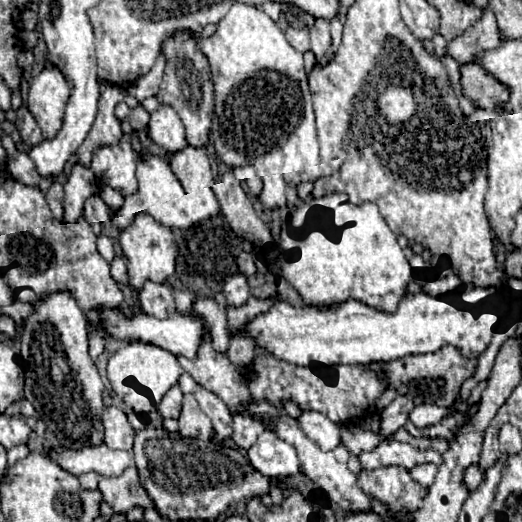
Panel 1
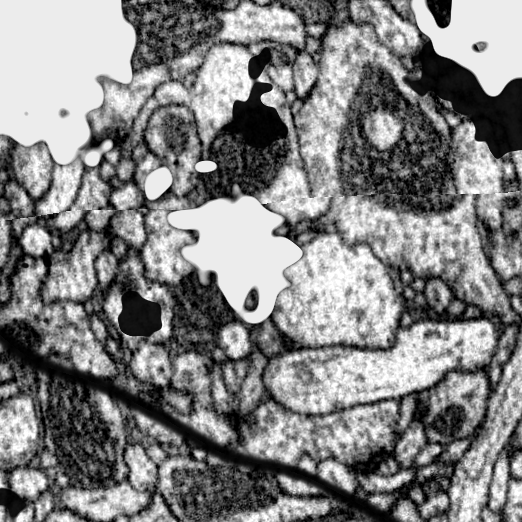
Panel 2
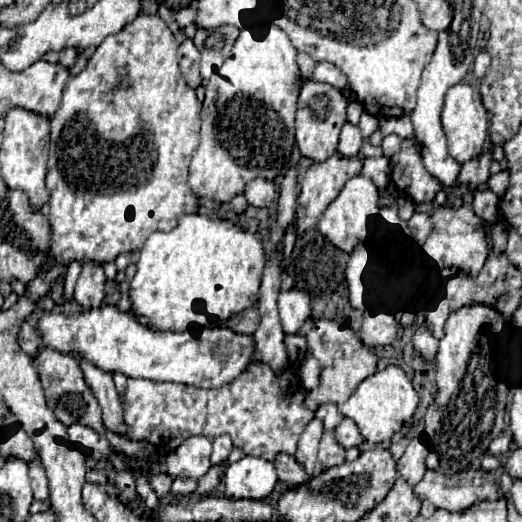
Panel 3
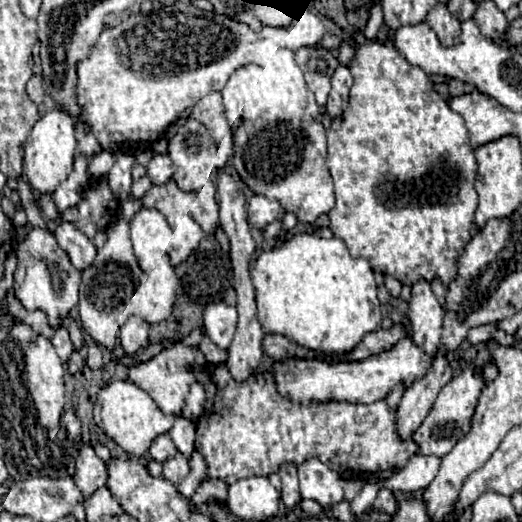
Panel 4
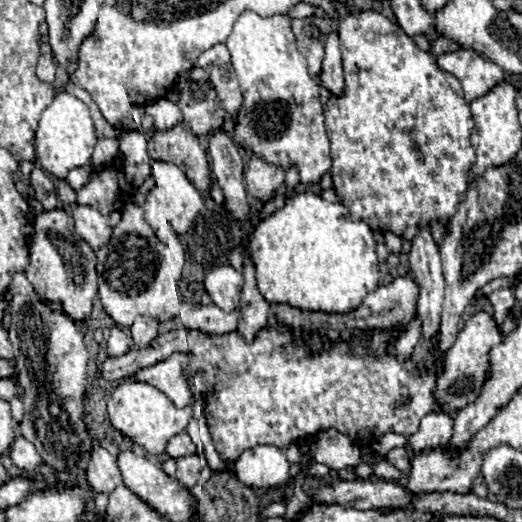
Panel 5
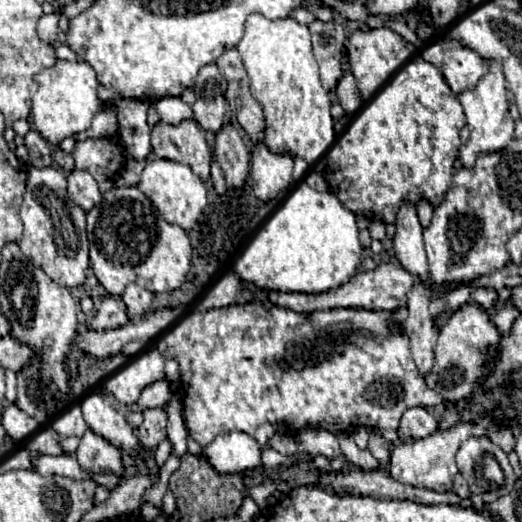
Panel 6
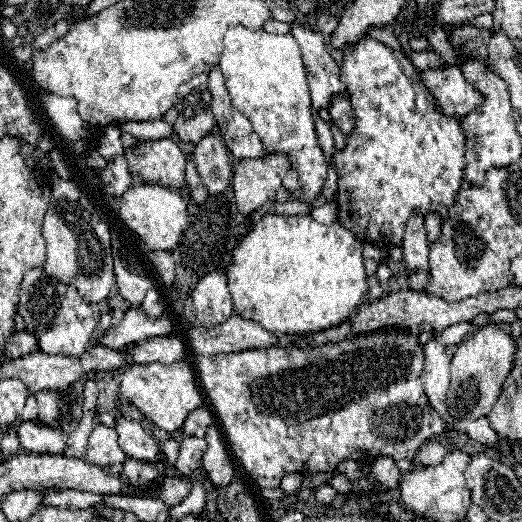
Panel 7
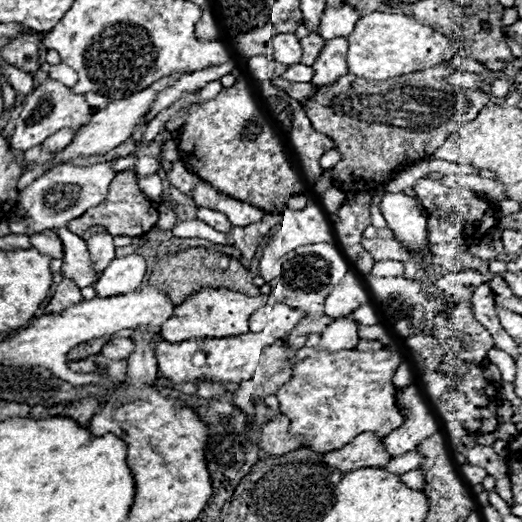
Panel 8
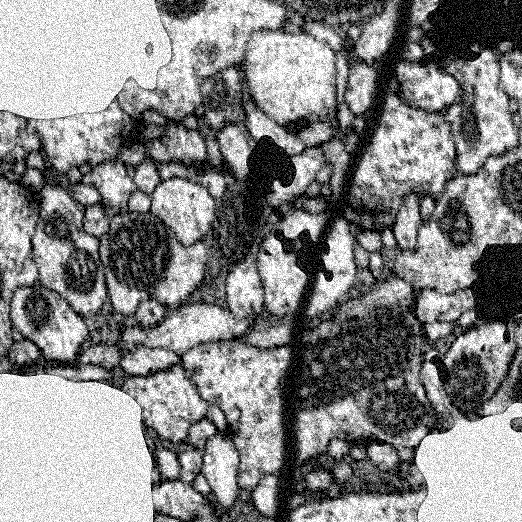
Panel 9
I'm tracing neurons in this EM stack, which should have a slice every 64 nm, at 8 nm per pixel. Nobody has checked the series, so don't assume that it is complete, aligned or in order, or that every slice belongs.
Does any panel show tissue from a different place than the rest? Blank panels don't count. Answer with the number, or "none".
8

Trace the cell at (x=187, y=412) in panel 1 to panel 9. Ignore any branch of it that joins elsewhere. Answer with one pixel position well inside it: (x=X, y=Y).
(x=191, y=460)

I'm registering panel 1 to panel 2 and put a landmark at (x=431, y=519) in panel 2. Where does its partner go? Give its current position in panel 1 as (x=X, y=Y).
(x=418, y=480)

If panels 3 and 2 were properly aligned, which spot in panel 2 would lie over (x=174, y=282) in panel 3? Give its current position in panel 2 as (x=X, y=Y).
(x=351, y=302)

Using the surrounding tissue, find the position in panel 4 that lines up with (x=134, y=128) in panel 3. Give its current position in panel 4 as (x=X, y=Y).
(x=390, y=154)

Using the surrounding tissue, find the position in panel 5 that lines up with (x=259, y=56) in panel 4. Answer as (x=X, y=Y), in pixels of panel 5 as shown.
(x=260, y=2)

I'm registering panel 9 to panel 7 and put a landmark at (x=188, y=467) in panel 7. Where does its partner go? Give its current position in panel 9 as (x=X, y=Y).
(x=192, y=478)

